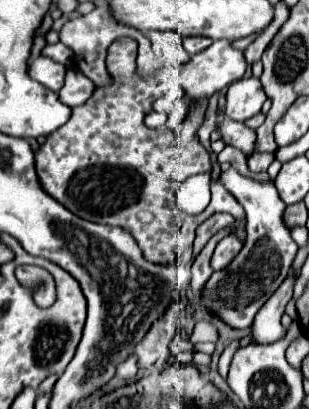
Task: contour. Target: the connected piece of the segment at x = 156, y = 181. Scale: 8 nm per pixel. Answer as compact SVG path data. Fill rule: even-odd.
M120 38L114 40L108 48L108 58L106 66L110 76L114 76L114 84L108 88L94 90L94 96L82 106L72 108L70 120L58 128L58 132L50 134L46 138L46 144L40 146L36 152L36 172L42 188L58 200L64 208L74 212L80 218L86 218L90 222L98 224L112 224L112 226L122 226L132 232L136 242L146 254L146 260L156 262L156 264L172 264L178 260L182 250L190 248L196 236L196 228L210 218L214 212L228 212L234 218L242 222L242 228L236 228L232 234L238 236L242 242L246 242L246 212L226 188L222 188L222 182L218 178L210 180L210 192L212 200L201 214L198 216L184 216L176 208L176 190L180 182L186 182L186 178L194 174L204 174L212 170L212 160L210 152L200 144L196 132L192 134L192 142L184 142L180 136L176 136L168 128L148 128L144 124L144 116L152 110L152 102L158 100L164 94L164 72L158 76L152 76L148 80L140 80L136 76L136 40L132 38ZM182 222L188 222L188 232L182 234Z

